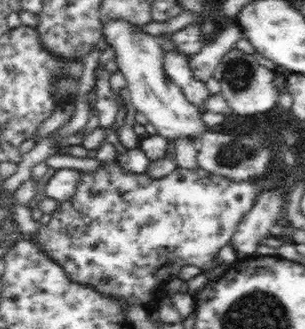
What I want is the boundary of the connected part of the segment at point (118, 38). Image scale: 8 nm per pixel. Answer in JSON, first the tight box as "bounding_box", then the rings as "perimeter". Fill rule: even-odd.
{"bounding_box":[102,16,209,144],"perimeter":[[[107,16],[102,25],[102,35],[107,38],[114,51],[114,60],[127,78],[127,88],[131,92],[132,104],[143,112],[149,123],[153,124],[156,133],[171,144],[179,138],[201,138],[209,127],[201,119],[201,112],[193,106],[183,91],[173,83],[165,73],[163,57],[166,54],[161,48],[157,36],[148,34],[143,26],[129,23],[125,19],[112,19]]]}

